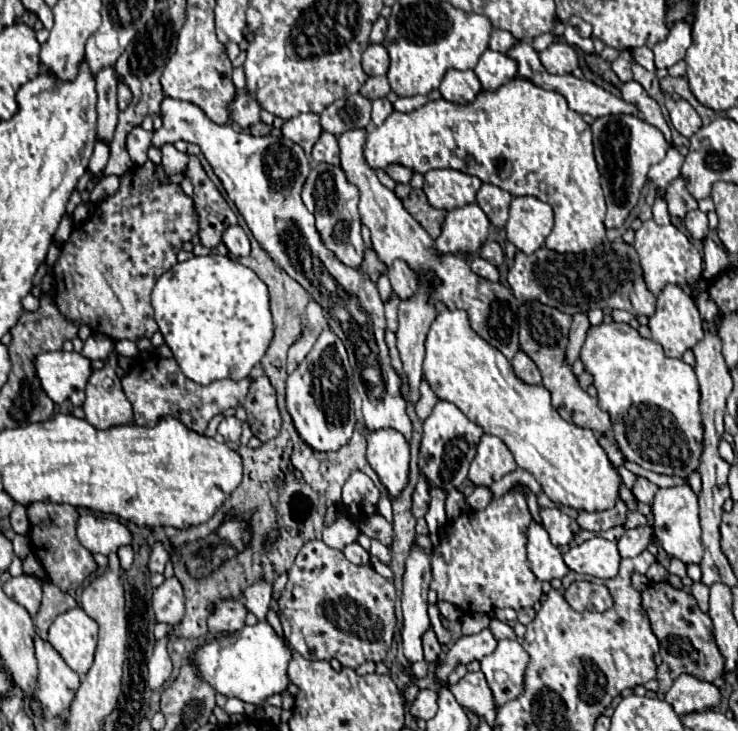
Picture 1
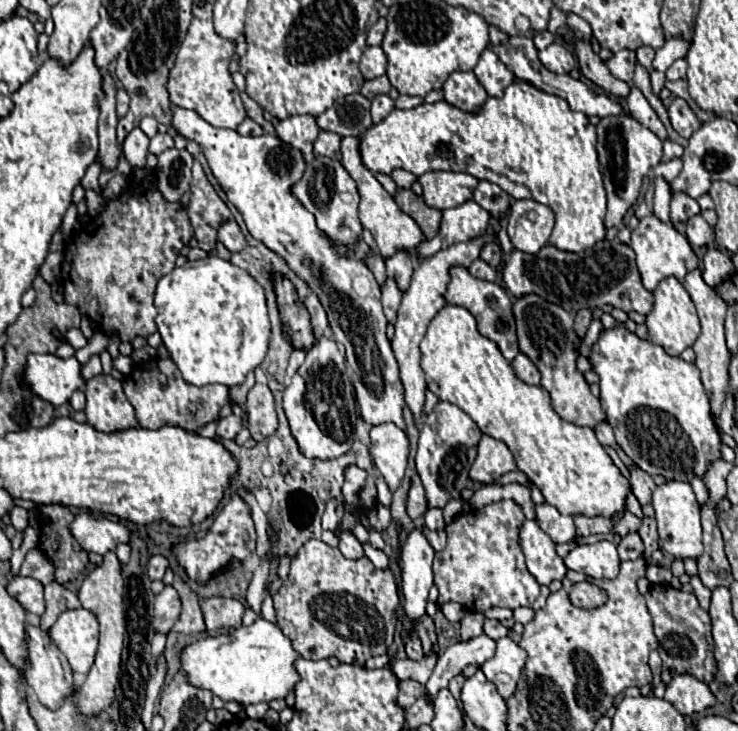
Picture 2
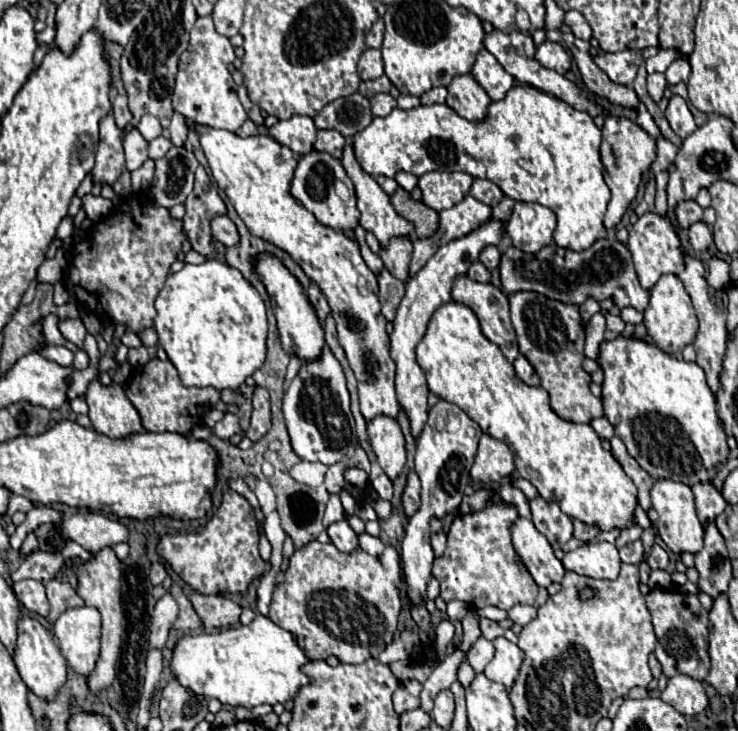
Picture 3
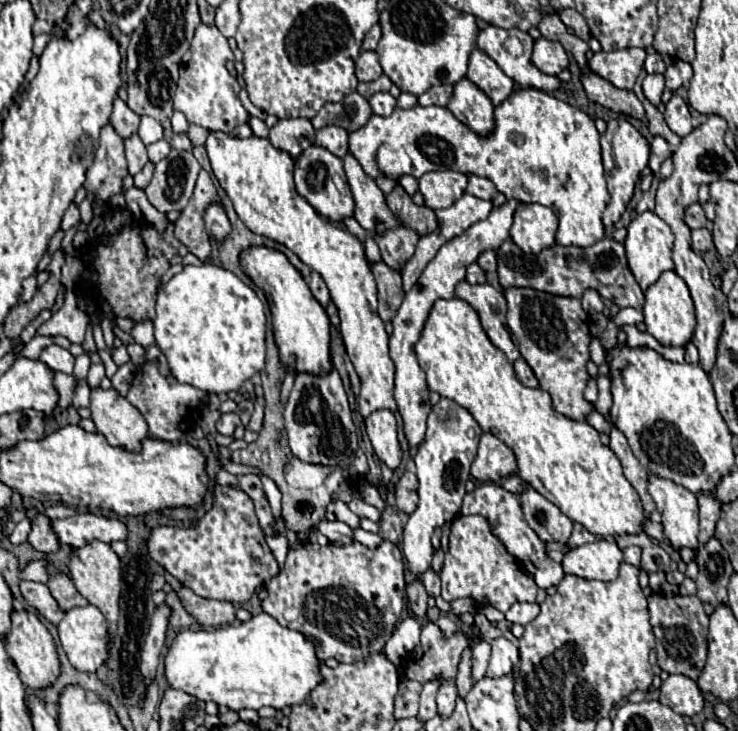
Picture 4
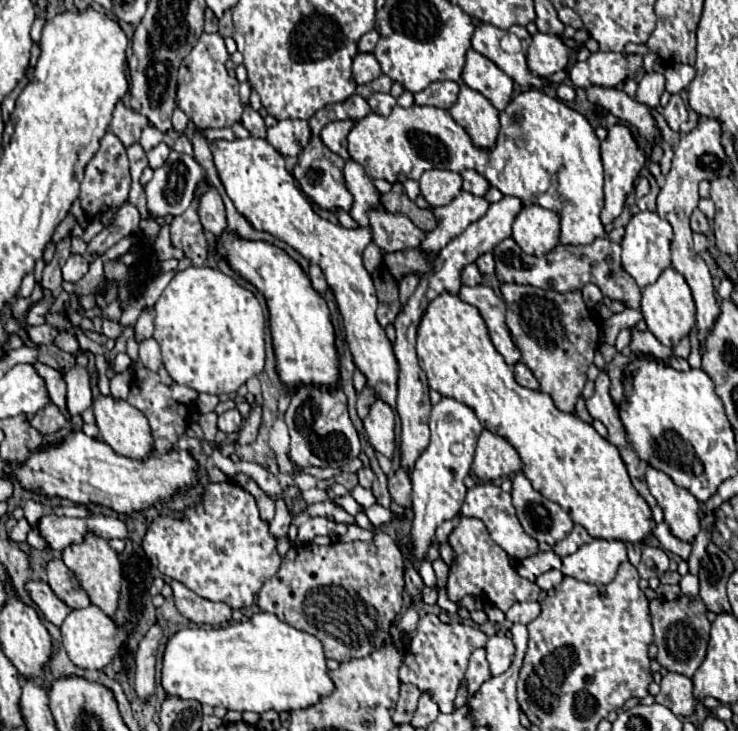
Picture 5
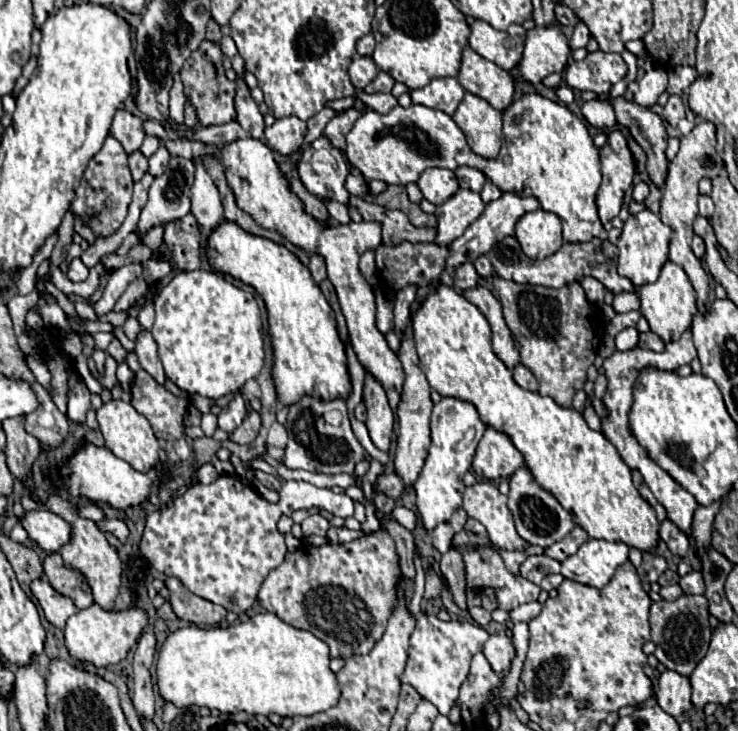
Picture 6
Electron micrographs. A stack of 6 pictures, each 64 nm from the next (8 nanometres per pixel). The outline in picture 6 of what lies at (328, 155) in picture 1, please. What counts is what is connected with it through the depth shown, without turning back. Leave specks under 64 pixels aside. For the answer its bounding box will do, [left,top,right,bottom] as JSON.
[324,108,362,150]

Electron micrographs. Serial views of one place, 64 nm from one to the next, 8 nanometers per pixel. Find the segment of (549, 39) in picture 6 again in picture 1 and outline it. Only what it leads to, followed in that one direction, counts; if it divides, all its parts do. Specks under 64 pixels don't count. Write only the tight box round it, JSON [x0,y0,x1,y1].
[540,42,578,74]

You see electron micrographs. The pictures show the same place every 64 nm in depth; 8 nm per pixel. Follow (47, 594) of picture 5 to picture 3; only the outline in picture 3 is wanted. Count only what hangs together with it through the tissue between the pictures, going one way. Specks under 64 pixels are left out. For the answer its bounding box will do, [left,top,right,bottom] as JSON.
[14,580,50,616]

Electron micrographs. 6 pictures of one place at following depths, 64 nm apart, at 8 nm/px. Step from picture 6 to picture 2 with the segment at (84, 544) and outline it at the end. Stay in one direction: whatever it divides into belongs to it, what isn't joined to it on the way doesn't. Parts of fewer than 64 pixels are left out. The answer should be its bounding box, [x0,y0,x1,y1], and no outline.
[78,552,126,714]

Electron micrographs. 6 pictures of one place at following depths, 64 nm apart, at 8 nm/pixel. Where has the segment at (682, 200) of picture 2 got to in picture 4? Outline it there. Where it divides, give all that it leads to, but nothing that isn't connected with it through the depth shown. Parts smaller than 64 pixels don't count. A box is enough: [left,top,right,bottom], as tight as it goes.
[686,204,708,230]

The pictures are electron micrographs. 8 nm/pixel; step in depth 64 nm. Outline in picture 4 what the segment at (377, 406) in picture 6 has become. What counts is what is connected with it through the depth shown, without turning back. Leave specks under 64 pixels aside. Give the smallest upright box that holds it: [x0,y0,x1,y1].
[364,408,402,470]

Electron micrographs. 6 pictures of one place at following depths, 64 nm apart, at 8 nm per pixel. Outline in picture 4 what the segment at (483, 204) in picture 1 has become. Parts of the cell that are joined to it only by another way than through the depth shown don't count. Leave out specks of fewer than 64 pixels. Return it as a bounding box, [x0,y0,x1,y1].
[466,174,498,200]

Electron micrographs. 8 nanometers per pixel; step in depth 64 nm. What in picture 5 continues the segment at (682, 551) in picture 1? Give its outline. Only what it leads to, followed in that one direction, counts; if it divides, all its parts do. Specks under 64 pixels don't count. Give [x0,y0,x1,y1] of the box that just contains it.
[646,466,700,542]

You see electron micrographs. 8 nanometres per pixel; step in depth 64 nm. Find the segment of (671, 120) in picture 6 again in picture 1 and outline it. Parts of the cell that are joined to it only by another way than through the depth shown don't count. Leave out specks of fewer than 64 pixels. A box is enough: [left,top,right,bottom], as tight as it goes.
[670,100,702,138]

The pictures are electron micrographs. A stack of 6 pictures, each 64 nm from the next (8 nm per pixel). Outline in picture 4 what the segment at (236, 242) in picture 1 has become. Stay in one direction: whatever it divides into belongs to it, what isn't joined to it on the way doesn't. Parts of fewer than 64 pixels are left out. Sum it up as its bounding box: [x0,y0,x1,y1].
[204,202,230,240]

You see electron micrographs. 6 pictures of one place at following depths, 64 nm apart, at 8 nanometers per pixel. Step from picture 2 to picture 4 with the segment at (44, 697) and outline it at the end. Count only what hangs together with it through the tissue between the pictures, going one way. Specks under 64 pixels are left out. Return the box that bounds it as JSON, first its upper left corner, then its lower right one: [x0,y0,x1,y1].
[4,610,60,690]

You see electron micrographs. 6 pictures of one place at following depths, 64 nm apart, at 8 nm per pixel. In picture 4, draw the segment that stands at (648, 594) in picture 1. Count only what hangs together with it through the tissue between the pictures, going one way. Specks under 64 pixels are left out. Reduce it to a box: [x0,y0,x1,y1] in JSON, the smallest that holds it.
[648,594,708,680]

